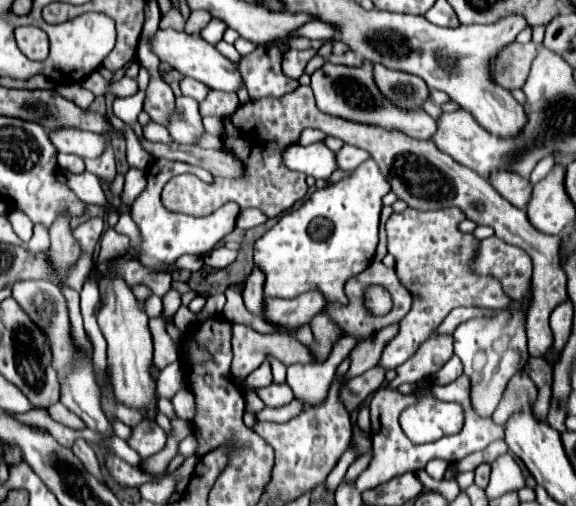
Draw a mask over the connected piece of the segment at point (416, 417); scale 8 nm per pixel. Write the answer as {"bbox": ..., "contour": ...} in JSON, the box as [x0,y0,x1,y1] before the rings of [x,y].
{"bbox":[400,394,464,442],"contour":[[[422,394],[416,404],[410,404],[400,414],[400,426],[406,436],[416,442],[436,442],[442,436],[460,432],[464,412],[454,402],[436,400],[432,394]]]}

